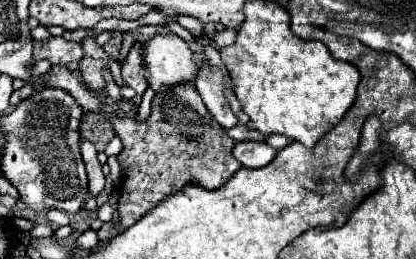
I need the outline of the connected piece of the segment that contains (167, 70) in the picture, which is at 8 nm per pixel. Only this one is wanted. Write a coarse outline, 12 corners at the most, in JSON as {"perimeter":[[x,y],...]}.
{"perimeter":[[172,31],[144,41],[154,91],[196,77],[188,43]]}

